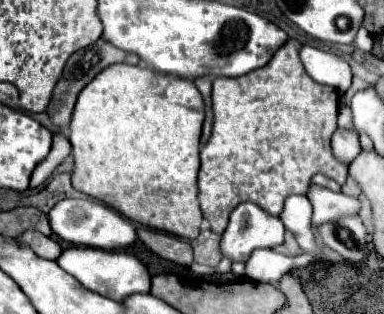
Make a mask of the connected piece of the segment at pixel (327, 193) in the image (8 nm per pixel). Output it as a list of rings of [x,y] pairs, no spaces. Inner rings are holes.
[[[308,186],[306,192],[308,192],[306,196],[314,208],[314,216],[312,216],[314,226],[332,222],[340,216],[358,214],[358,210],[360,210],[358,198],[344,196],[342,192],[332,192],[328,188],[318,188],[318,186]]]

